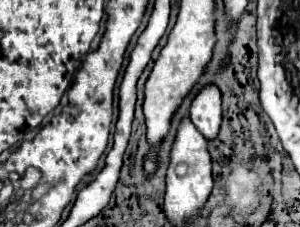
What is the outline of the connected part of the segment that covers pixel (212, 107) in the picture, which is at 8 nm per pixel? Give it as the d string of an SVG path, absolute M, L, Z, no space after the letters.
M210 84L206 86L192 102L190 120L194 122L196 130L206 140L216 140L220 122L222 122L222 108L220 108L220 90Z

